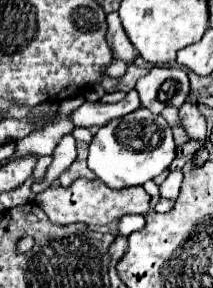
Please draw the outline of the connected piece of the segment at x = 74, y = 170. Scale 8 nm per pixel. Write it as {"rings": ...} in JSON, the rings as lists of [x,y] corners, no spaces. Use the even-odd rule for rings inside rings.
{"rings":[[[78,141],[76,147],[78,147],[78,157],[76,157],[76,161],[74,161],[74,163],[72,163],[72,165],[58,177],[60,185],[64,185],[64,187],[68,187],[76,177],[86,177],[86,179],[94,179],[94,177],[96,177],[96,175],[88,169],[88,165],[86,165],[88,145],[82,143],[82,141]]]}

